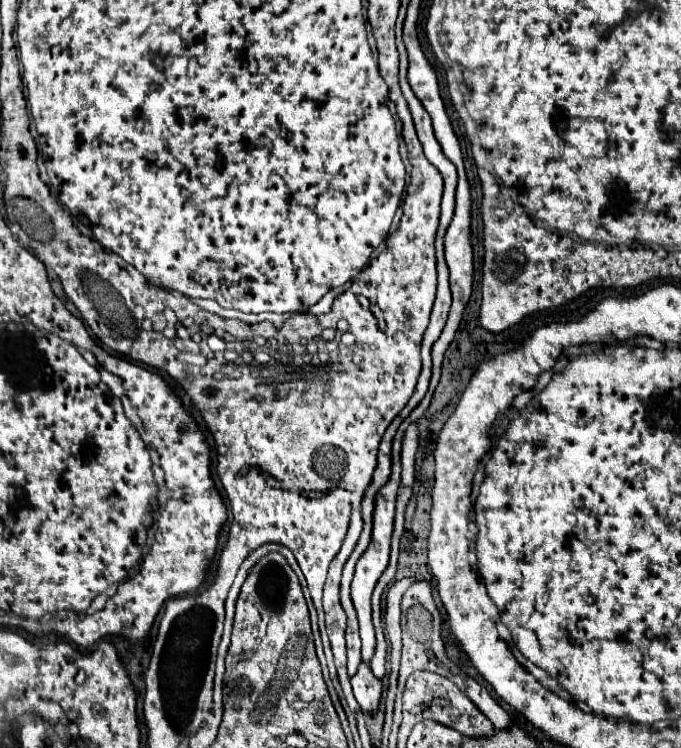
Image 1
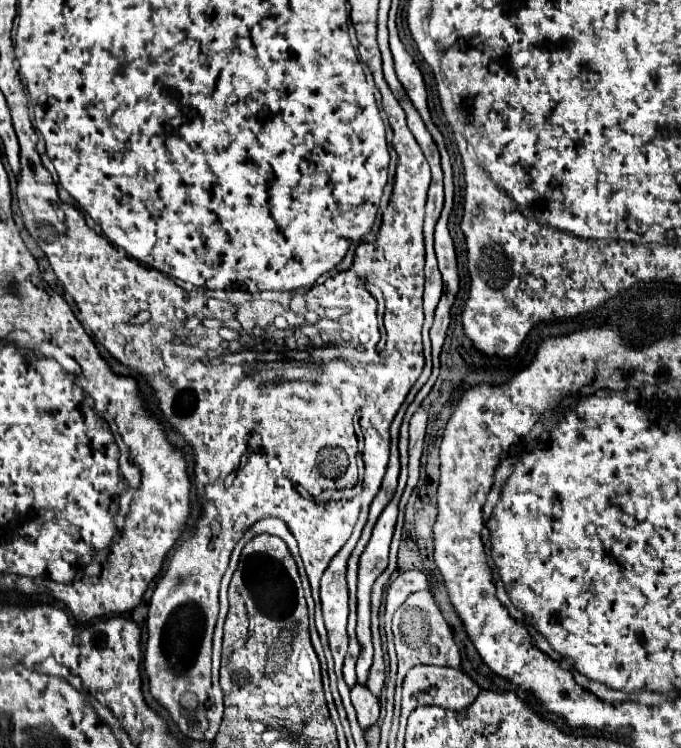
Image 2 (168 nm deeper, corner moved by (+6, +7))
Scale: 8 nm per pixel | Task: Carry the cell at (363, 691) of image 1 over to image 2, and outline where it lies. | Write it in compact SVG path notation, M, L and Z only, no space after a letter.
M354 684L354 688L350 690L350 696L352 696L352 704L358 712L358 722L360 722L360 728L366 730L370 726L376 724L378 720L378 714L380 714L380 706L378 706L378 698L376 694L372 694L368 690L366 684Z

